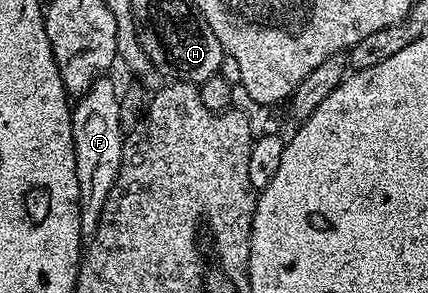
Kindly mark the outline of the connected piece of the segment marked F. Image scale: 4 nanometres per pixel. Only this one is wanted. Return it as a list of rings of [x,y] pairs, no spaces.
[[[101,74],[88,86],[88,92],[82,94],[72,110],[72,141],[74,142],[74,166],[78,174],[78,198],[80,199],[80,235],[91,238],[98,226],[98,218],[102,218],[102,206],[106,206],[106,198],[114,186],[114,178],[118,178],[118,170],[122,162],[122,146],[126,130],[120,124],[120,97],[116,92],[116,84],[111,75]]]

